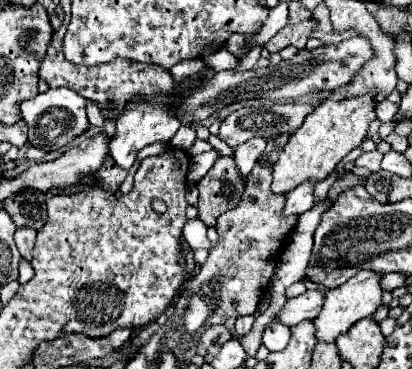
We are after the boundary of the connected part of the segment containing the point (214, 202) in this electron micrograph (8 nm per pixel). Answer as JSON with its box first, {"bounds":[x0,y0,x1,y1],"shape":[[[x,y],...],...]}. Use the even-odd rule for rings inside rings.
{"bounds":[198,157,246,227],"shape":[[[220,157],[212,165],[212,169],[198,183],[198,215],[208,225],[214,227],[216,219],[236,207],[244,193],[246,181],[236,171],[236,163],[232,157]]]}

